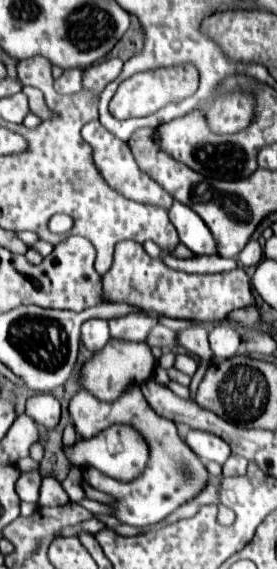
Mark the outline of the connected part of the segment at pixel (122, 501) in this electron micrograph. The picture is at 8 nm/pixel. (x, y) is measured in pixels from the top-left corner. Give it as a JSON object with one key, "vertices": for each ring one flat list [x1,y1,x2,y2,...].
{"vertices":[[138,386,126,388,126,392,122,392,112,402,104,402,104,400,96,398,94,394,86,392,84,388,80,388,74,394,74,398,70,400,68,412,70,412,70,420,72,420,80,440,88,440,114,424,124,424,124,426,132,426,134,430,138,430,150,448,150,456,148,456,144,472,138,478,134,478,132,482,118,482,114,478,108,478,100,470,90,468,90,466,80,468,82,478,92,488,96,488,104,494,110,494,114,498,114,502,110,504,112,516,118,518,120,524,140,528,140,530,156,526,156,524,164,522,176,508,180,508,182,504,186,504,192,498,196,498,206,488,206,484,208,484,206,466,184,444,184,440,180,438,180,434,176,430,176,424,168,418,158,416,148,406,148,402,144,400]]}

